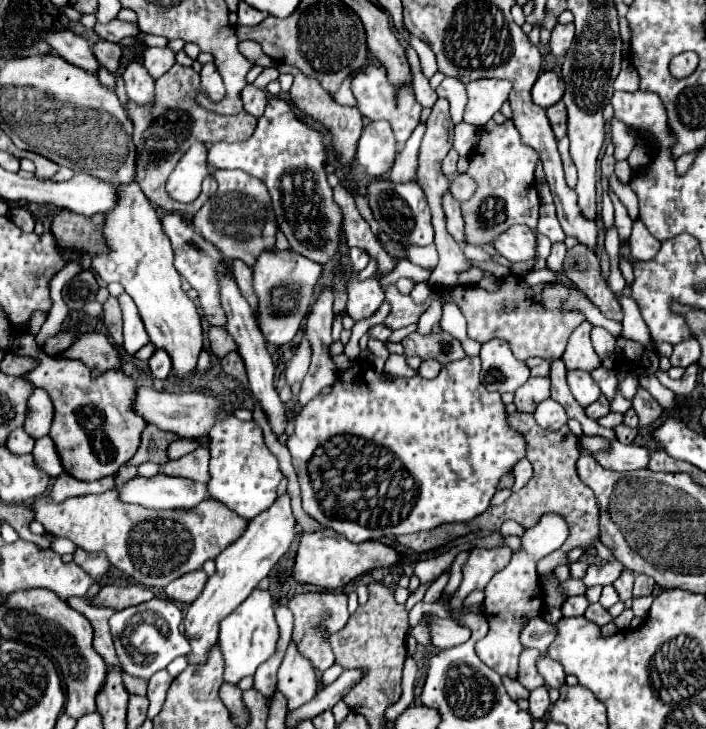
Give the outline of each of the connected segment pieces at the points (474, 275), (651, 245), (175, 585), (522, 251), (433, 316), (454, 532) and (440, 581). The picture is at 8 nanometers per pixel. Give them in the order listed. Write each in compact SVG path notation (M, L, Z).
M473 268L473 270L465 272L465 276L461 276L461 284L463 284L463 286L477 284L485 274L489 274L489 272L487 272L487 270L481 270L481 268Z
M639 218L633 222L633 232L631 232L629 242L631 242L631 256L637 260L651 260L661 246L661 242L657 242L649 234L649 230Z
M193 570L187 576L181 576L173 582L169 582L163 590L167 594L167 598L171 600L179 600L183 604L191 604L205 588L207 584L207 574L203 570Z
M513 226L495 240L495 250L509 262L537 258L537 234L525 226Z
M435 300L420 317L419 323L417 324L417 332L421 335L429 334L433 325L440 321L441 316L442 305L439 300Z
M525 412L511 414L511 424L527 438L527 444L529 444L527 460L533 464L533 476L531 476L531 480L519 492L511 494L501 508L487 508L481 516L475 516L469 522L441 524L441 526L433 528L433 548L443 546L445 542L453 540L455 536L463 536L463 534L469 534L469 532L475 532L475 530L495 532L509 518L515 520L515 522L519 522L523 528L531 528L547 512L561 514L563 520L569 526L569 538L567 538L565 546L559 552L553 552L537 563L537 572L540 575L549 576L549 580L545 582L545 584L549 584L549 588L545 588L545 600L547 600L549 606L555 606L557 608L557 606L561 606L565 602L565 598L559 594L559 580L554 573L555 566L567 562L565 554L571 548L591 550L595 546L595 542L599 540L599 506L597 506L597 498L595 498L593 490L589 490L579 480L579 476L575 472L575 462L577 462L577 458L579 458L581 452L579 452L577 436L569 430L567 424L563 428L559 428L557 432L549 432L549 430L539 428L539 424L533 420L533 416L531 414L525 414Z
M444 572L439 576L437 580L435 580L430 587L427 589L423 602L426 603L434 603L436 602L442 595L445 586L448 583L450 577L449 572Z

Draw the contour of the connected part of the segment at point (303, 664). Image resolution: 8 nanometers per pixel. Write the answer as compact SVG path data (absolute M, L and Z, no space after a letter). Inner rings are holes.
M291 640L285 658L277 672L277 690L285 694L289 710L313 700L319 690L319 676L313 670L311 662L297 650L297 644Z

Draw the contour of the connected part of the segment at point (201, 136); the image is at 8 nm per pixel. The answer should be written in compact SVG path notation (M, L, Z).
M173 64L173 68L169 72L165 72L161 78L155 80L155 98L153 102L147 102L147 104L135 104L133 100L127 100L127 112L129 112L129 118L133 120L135 124L135 132L133 132L133 142L137 144L137 184L141 186L143 194L159 208L163 210L169 210L169 212L189 212L189 214L195 214L217 190L217 180L215 178L205 178L203 180L203 192L201 196L193 202L193 204L179 204L175 202L173 198L167 196L165 192L165 182L169 178L169 174L173 172L177 160L189 150L189 146L193 142L203 142L203 144L217 144L217 142L245 142L257 127L257 118L255 116L249 116L247 112L241 112L241 114L235 114L235 116L219 116L219 114L213 114L213 112L207 112L203 108L199 108L193 100L191 100L191 94L195 92L195 88L199 88L199 74L193 70L193 68L187 68L187 66L181 66L181 64Z

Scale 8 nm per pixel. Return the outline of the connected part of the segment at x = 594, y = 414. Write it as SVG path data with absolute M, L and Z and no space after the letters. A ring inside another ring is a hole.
M599 396L599 400L593 402L593 404L589 404L589 406L585 408L585 412L587 412L587 416L593 418L593 420L605 416L605 414L609 412L609 402L607 402L607 398L605 398L605 396Z

